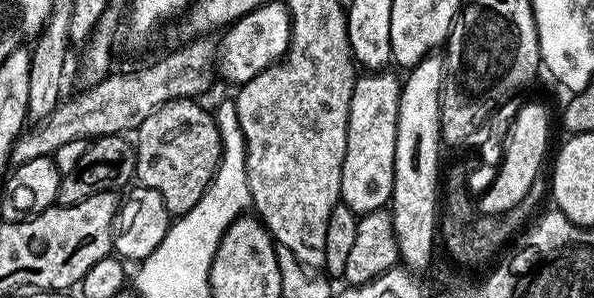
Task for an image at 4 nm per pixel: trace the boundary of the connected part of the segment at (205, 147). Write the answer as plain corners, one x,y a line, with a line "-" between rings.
181,98
164,104
152,112
136,131
134,172
147,190
155,190
161,196
166,211
172,216
188,212
204,196
208,184
218,167
222,155
220,132
214,123
214,115
201,106
201,101

